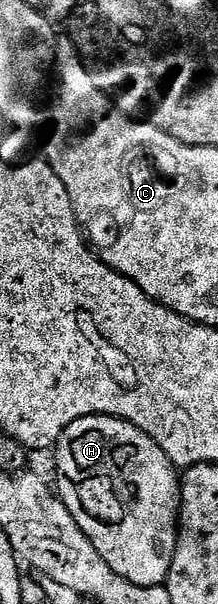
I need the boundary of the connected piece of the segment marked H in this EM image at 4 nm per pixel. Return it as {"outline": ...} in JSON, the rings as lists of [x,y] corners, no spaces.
{"outline":[[[94,414],[93,416],[85,416],[81,420],[73,420],[73,424],[69,424],[69,428],[65,428],[65,432],[55,443],[53,453],[55,453],[54,489],[57,491],[60,500],[65,504],[65,508],[69,508],[73,520],[77,520],[77,524],[83,529],[85,536],[97,548],[100,556],[106,560],[108,568],[114,574],[119,575],[120,578],[132,582],[134,586],[162,587],[166,583],[167,573],[175,555],[175,545],[179,539],[179,488],[181,485],[177,467],[165,456],[163,449],[145,432],[141,432],[136,426],[126,422],[125,419]]]}

